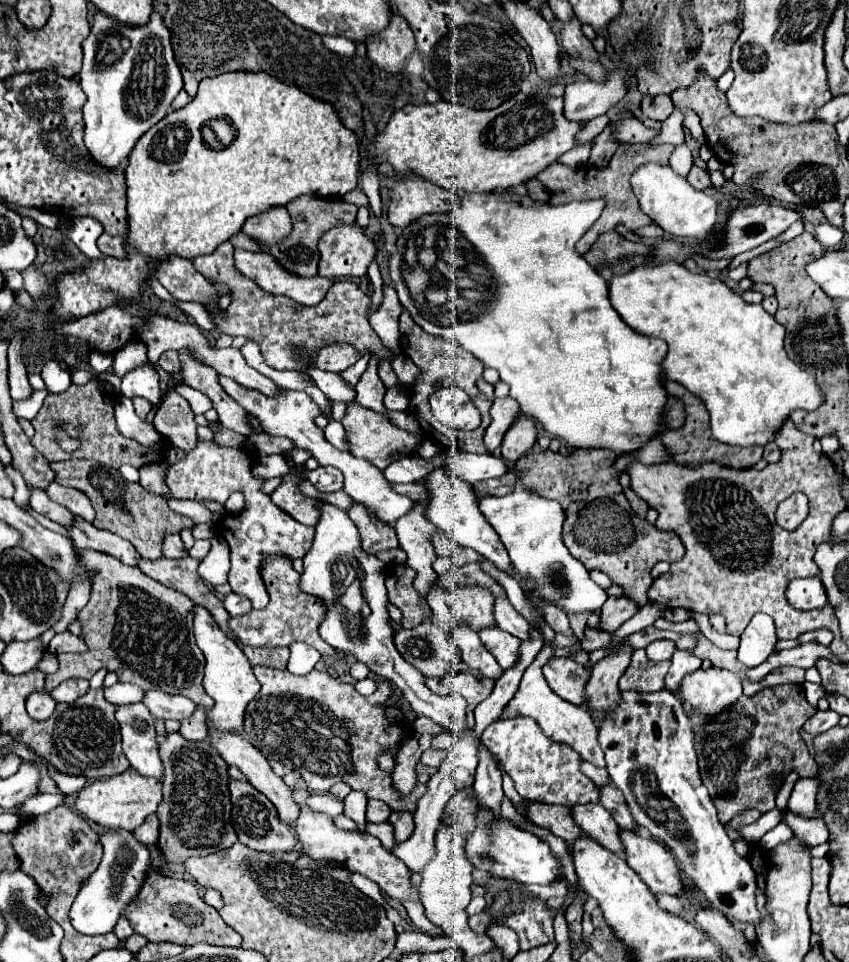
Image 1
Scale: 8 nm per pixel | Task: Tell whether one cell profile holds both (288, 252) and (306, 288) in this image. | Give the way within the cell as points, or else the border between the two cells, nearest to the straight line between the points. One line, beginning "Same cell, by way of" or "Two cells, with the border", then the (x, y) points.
Two cells, with the border (234, 249), (268, 253), (274, 257), (274, 260), (283, 269), (286, 269), (293, 275), (304, 278), (318, 276)

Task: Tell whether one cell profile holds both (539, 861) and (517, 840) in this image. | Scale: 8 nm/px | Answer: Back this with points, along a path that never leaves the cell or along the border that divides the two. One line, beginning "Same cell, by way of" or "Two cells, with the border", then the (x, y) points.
Same cell, by way of (530, 849)

